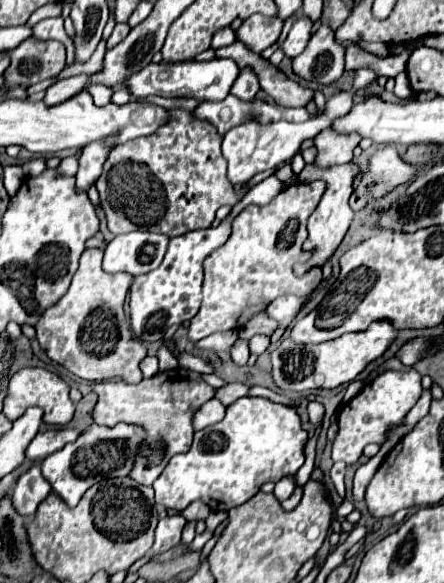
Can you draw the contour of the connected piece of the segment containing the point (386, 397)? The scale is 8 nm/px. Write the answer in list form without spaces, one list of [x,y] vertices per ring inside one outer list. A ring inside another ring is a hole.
[[[389,370],[381,376],[377,376],[373,382],[365,384],[363,390],[349,402],[343,406],[341,414],[339,414],[339,434],[333,442],[333,460],[335,462],[345,462],[347,466],[355,464],[361,454],[363,448],[371,442],[379,442],[383,444],[385,440],[385,430],[391,424],[397,424],[403,420],[403,416],[415,406],[415,402],[421,396],[422,385],[421,376],[415,370],[409,372],[399,372],[399,370]]]

